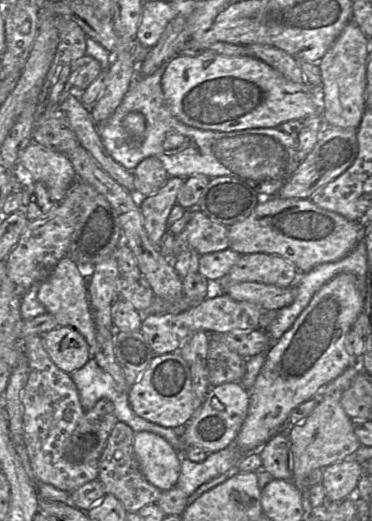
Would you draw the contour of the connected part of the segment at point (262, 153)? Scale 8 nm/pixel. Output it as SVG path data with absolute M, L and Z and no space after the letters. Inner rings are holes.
M166 65L161 66L149 76L141 76L136 72L115 112L106 121L96 125L97 133L112 159L132 171L146 158L154 157L161 161L170 178L188 178L195 175L205 175L209 178L230 176L251 186L261 198L275 197L300 164L296 137L279 128L218 132L200 130L183 124L173 115L162 90L161 79L165 67ZM130 112L140 112L145 117L146 130L141 143L133 141L122 125L123 118Z

